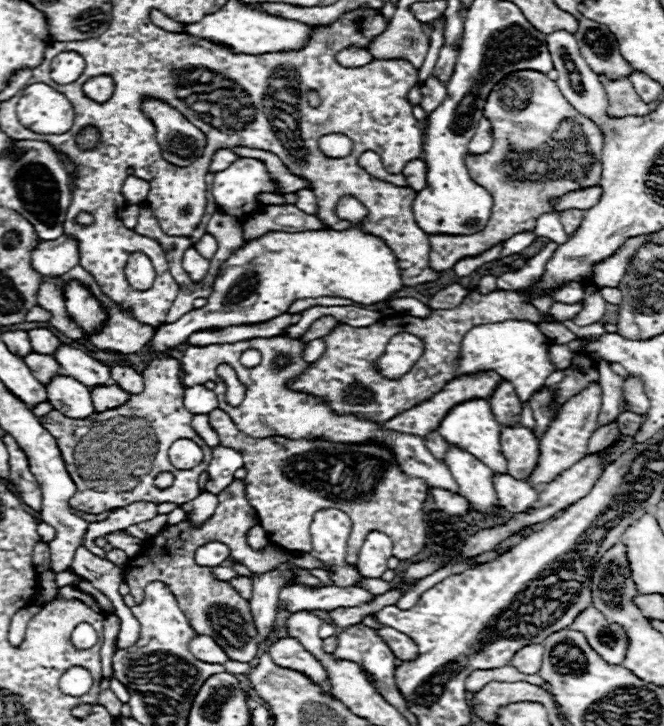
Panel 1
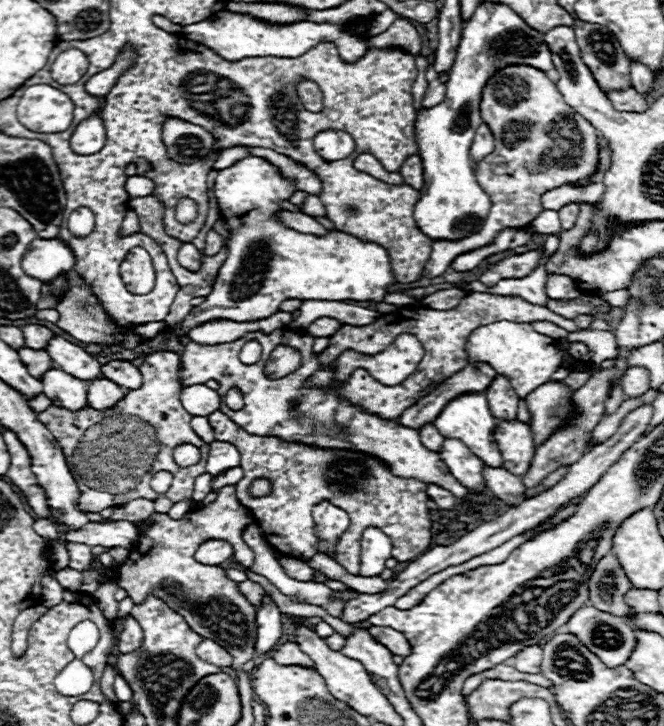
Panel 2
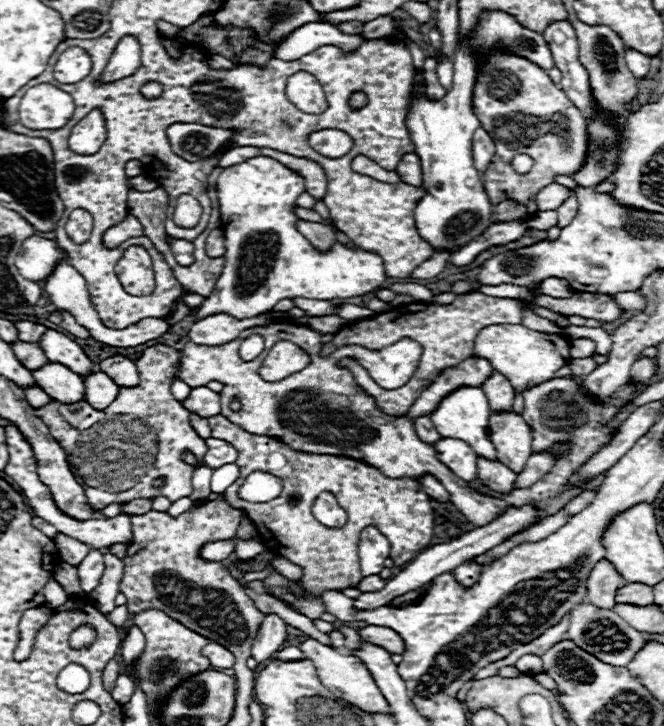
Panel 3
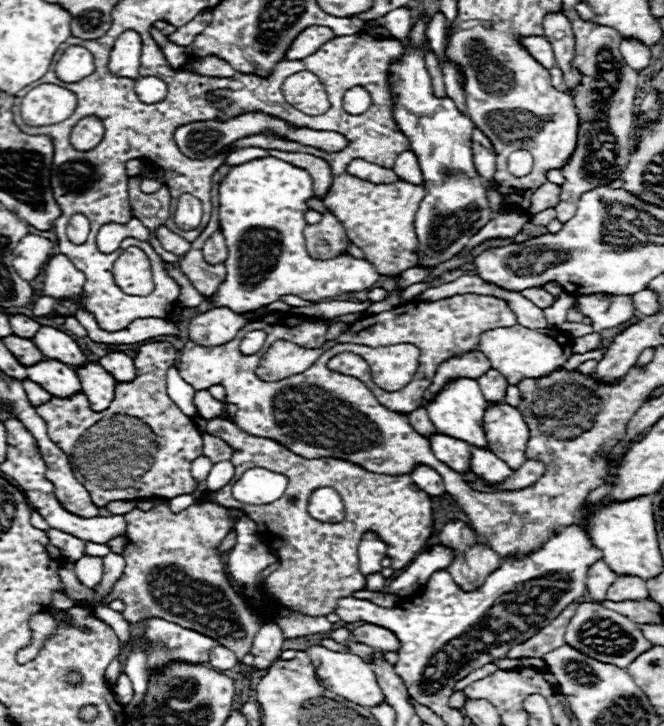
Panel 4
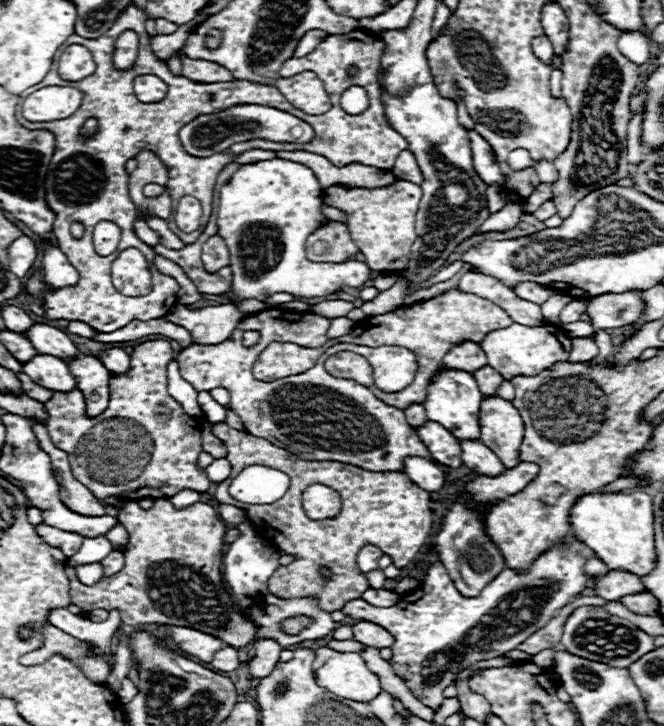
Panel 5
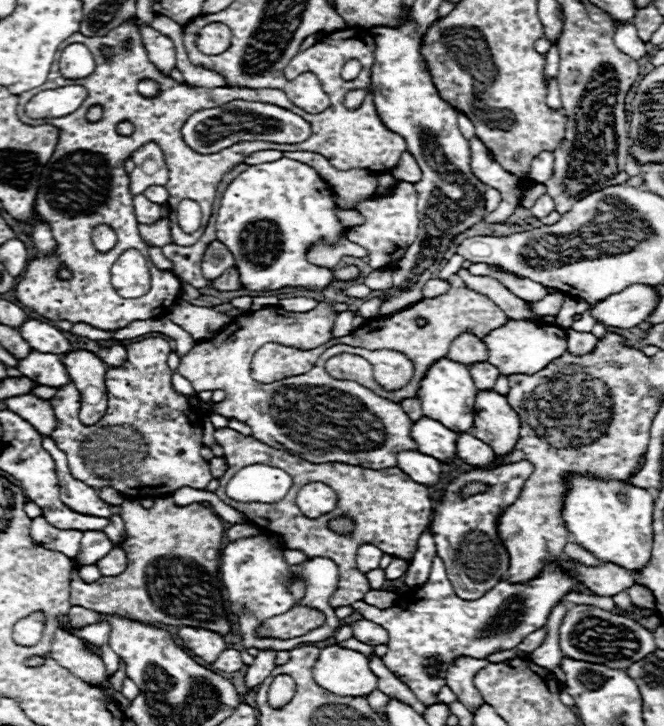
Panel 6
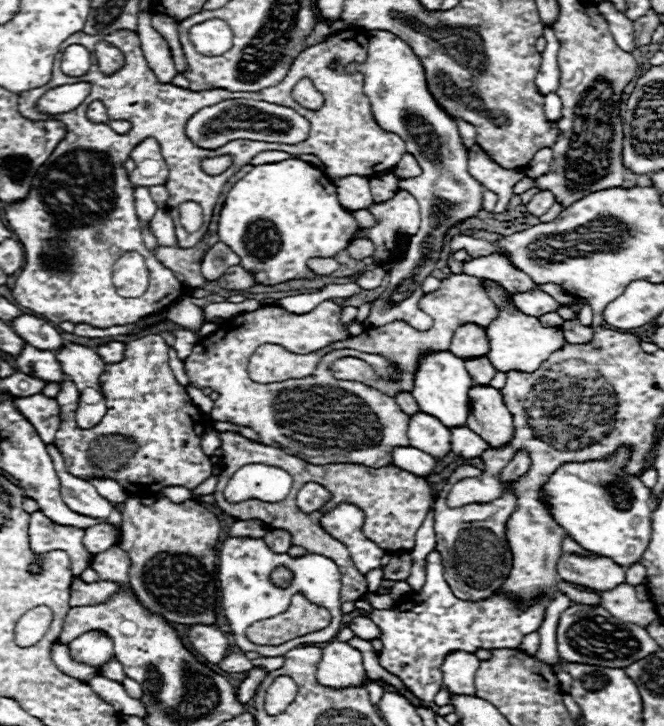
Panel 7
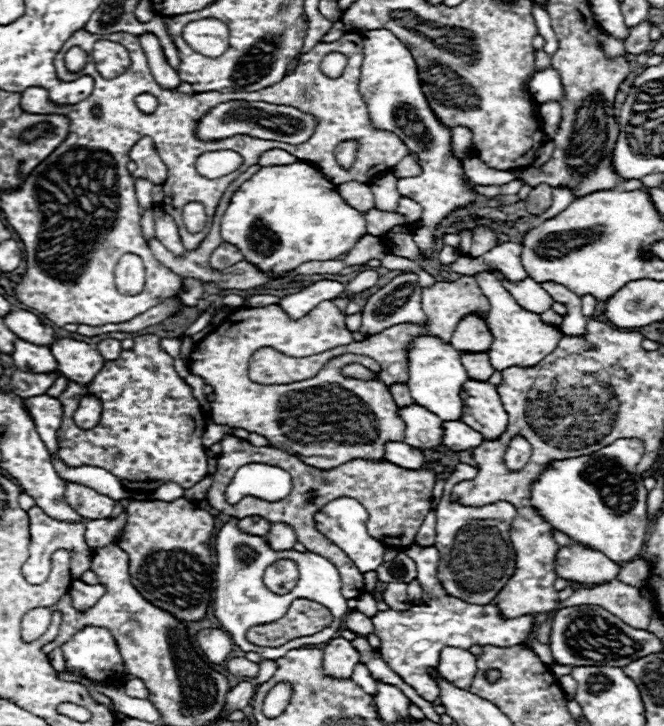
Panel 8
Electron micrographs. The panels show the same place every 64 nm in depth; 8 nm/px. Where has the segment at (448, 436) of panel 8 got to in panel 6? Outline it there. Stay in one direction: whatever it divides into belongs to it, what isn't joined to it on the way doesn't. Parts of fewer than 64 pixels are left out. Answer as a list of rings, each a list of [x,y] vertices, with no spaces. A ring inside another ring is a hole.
[[[458,434],[456,448],[458,448],[458,458],[462,458],[466,464],[474,468],[486,468],[486,470],[494,468],[492,448],[482,440],[474,438],[472,434]]]

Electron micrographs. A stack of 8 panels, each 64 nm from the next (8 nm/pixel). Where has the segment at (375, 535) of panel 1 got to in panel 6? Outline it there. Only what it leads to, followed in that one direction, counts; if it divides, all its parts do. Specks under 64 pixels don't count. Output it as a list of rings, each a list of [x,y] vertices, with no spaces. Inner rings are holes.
[[[364,544],[358,548],[358,554],[356,554],[356,564],[358,564],[358,570],[360,572],[370,572],[374,568],[378,568],[378,562],[382,558],[382,550],[372,546],[372,544]]]

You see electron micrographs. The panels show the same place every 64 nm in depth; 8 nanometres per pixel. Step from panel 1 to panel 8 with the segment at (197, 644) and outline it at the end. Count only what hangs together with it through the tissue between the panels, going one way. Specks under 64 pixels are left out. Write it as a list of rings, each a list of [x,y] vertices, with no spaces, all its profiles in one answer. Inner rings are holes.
[[[238,656],[238,658],[230,658],[228,660],[228,666],[226,670],[234,676],[246,676],[246,678],[254,678],[258,674],[258,664],[256,662],[250,662],[246,660],[244,656]]]

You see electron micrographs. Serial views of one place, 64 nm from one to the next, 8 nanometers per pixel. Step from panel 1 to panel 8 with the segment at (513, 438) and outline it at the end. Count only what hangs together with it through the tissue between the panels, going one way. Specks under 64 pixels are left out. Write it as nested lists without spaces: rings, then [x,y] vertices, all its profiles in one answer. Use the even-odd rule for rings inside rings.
[[[468,380],[462,388],[462,402],[464,402],[464,414],[462,420],[466,424],[470,424],[470,428],[474,428],[476,432],[482,432],[482,436],[486,440],[496,440],[498,436],[502,436],[502,432],[508,426],[508,414],[500,402],[500,396],[496,392],[496,386],[488,384],[488,382],[478,382],[478,380]]]

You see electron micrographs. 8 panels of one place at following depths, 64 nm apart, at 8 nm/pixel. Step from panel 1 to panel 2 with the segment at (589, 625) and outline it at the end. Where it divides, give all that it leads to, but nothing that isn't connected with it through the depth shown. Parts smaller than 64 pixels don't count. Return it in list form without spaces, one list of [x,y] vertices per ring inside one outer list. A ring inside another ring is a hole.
[[[582,606],[566,624],[580,642],[606,666],[622,666],[634,650],[634,630],[622,620],[594,606]]]

